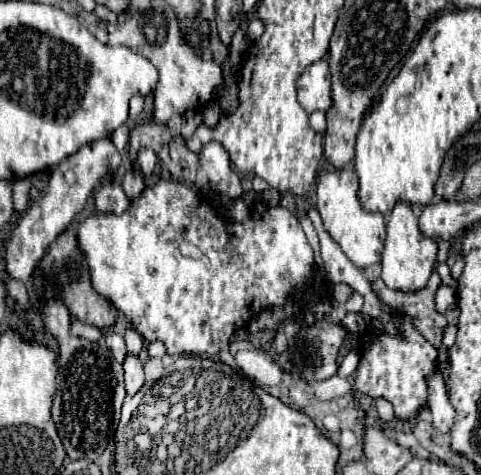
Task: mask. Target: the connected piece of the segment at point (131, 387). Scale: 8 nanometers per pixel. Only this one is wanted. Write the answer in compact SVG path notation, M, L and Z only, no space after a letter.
M126 354L126 358L124 358L124 380L126 380L126 394L128 396L134 396L144 384L142 360L134 354Z

